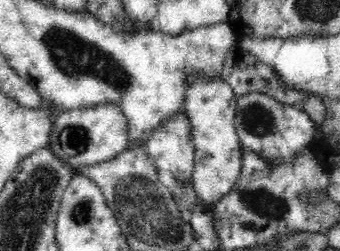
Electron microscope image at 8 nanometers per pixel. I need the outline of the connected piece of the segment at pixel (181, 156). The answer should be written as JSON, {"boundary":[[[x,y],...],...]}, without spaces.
{"boundary":[[[184,109],[173,113],[173,117],[165,121],[143,146],[159,171],[171,171],[180,185],[192,181],[195,144]]]}

